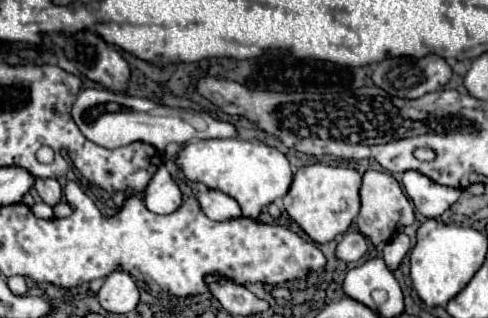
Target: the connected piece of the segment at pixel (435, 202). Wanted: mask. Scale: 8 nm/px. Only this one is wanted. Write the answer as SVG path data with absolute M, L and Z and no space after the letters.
M418 170L404 172L402 184L418 210L422 210L422 214L428 218L438 218L440 214L444 214L462 193L461 190L436 184Z

